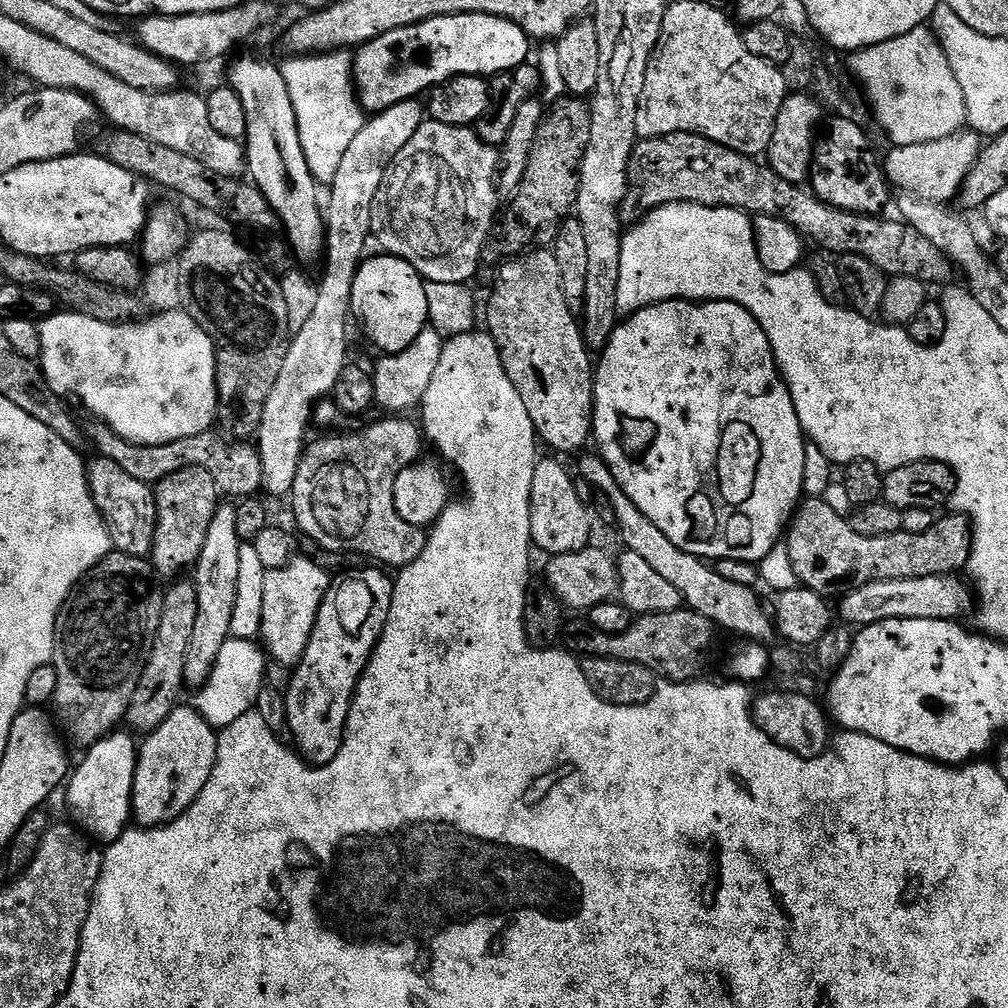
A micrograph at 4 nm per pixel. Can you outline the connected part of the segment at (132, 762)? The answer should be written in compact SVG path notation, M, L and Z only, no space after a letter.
M117 730L109 734L109 736L102 737L98 743L92 745L91 748L87 749L87 751L83 753L84 757L81 758L80 765L78 765L77 768L75 765L75 767L71 769L70 775L66 781L66 789L68 788L68 812L70 815L72 815L72 818L70 818L71 823L75 825L75 827L84 834L84 836L89 837L93 841L99 842L104 846L113 844L114 841L117 840L121 834L123 834L130 824L130 817L132 816L132 787L134 786L134 778L136 777L136 757L138 755L137 741L134 742L131 740L131 738L133 739L133 737L124 730Z

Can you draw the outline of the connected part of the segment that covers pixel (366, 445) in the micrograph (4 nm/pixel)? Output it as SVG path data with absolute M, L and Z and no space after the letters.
M408 418L384 419L388 420L380 420L361 432L348 432L345 436L324 434L321 435L324 436L321 440L316 440L313 444L311 441L300 458L290 501L292 500L292 512L296 515L296 524L304 531L303 535L327 552L355 554L377 565L399 570L414 562L414 558L418 558L418 554L422 554L428 544L425 529L416 528L401 520L392 506L392 484L396 476L421 459L422 432L417 425L415 428Z

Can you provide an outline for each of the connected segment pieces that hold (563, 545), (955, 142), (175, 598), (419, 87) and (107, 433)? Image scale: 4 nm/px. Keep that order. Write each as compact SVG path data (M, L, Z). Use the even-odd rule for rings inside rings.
M537 459L534 480L530 490L530 526L532 543L537 549L548 552L549 557L574 554L589 547L592 520L588 517L589 505L578 498L576 480L556 460Z
M961 130L934 142L922 142L889 147L888 158L884 158L882 167L889 185L893 189L901 188L904 194L917 200L928 200L931 204L944 204L955 201L964 187L966 174L980 157L982 137L979 132Z
M188 578L177 579L169 583L172 584L169 588L163 589L162 618L158 618L158 630L148 645L142 678L138 678L138 686L134 686L134 698L130 698L128 707L126 724L133 733L147 734L158 730L158 726L162 726L162 722L166 722L166 718L170 718L172 711L181 703L180 691L186 688L186 654L190 637L194 635L194 621L198 619L198 594L195 583L184 579Z
M486 14L439 16L421 24L390 30L390 34L382 34L368 44L359 45L355 49L352 75L356 95L365 113L384 112L398 102L419 97L421 94L427 93L429 88L435 88L437 84L445 84L447 80L453 80L455 76L491 78L498 72L516 68L529 59L528 44L530 45L530 38L517 24Z
M96 422L91 426L93 428L87 429L86 436L90 444L97 448L95 451L99 455L110 458L110 462L118 462L118 466L122 466L122 470L126 470L126 474L138 478L138 482L143 484L155 486L160 483L162 478L190 467L210 470L214 482L225 497L252 498L261 491L260 453L253 445L251 448L251 443L229 442L223 435L220 435L221 437L215 436L215 431L209 430L190 438L182 438L169 444L159 444L151 448L141 444L131 444L130 441L114 434L114 430L110 430L105 424Z

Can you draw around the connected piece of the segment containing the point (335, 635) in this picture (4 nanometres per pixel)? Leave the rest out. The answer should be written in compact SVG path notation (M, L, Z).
M365 566L345 571L329 583L304 657L291 673L284 692L286 728L292 731L295 751L313 766L334 762L344 741L356 687L392 615L393 581L387 574L379 567Z

